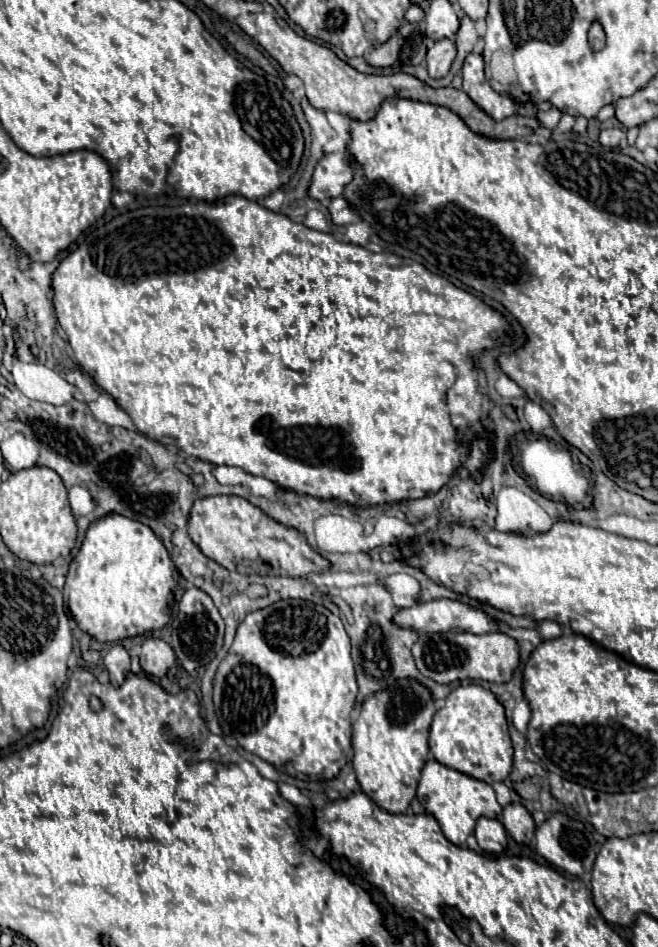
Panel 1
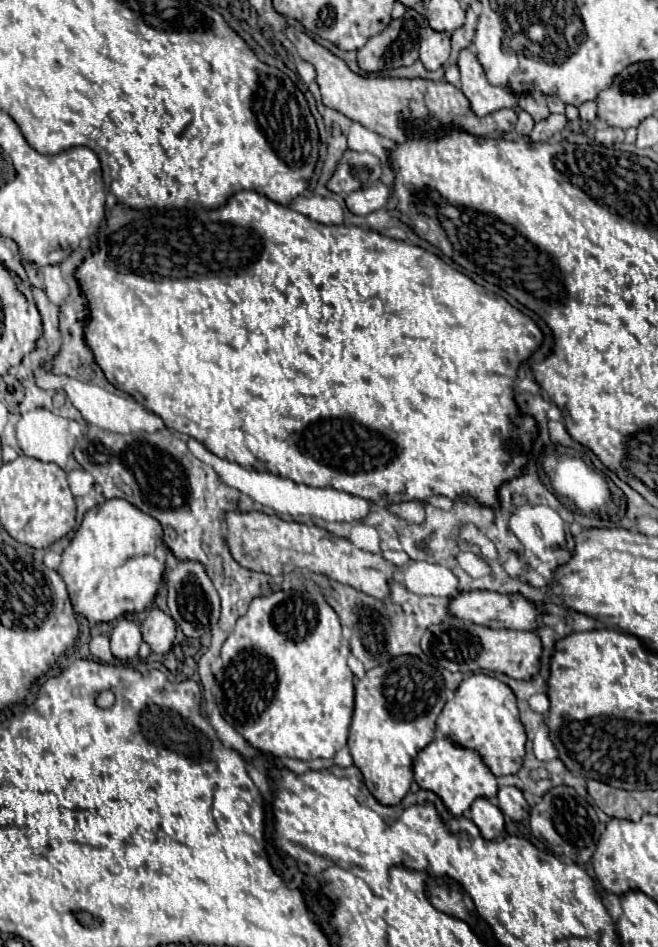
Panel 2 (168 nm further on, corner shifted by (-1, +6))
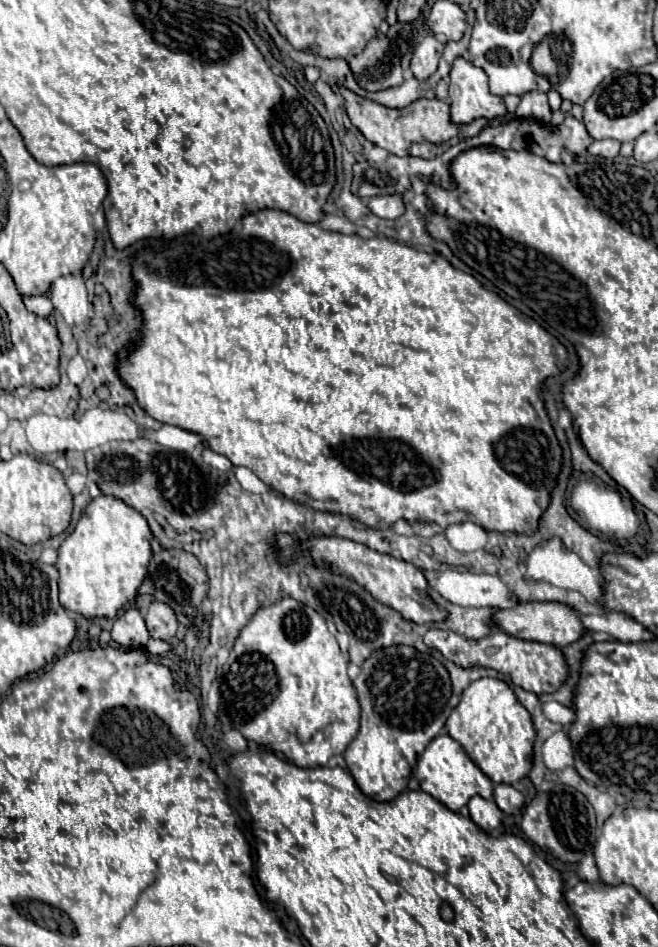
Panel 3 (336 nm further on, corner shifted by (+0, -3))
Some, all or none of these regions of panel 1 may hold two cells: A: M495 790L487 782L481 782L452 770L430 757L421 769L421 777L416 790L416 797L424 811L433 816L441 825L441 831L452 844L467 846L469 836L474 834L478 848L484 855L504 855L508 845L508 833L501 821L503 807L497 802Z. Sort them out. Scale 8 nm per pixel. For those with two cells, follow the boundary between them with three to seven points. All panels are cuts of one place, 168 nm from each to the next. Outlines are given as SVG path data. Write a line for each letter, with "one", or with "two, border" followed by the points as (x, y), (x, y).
A: two, border (500, 820), (498, 818), (481, 817), (475, 823), (474, 833)

